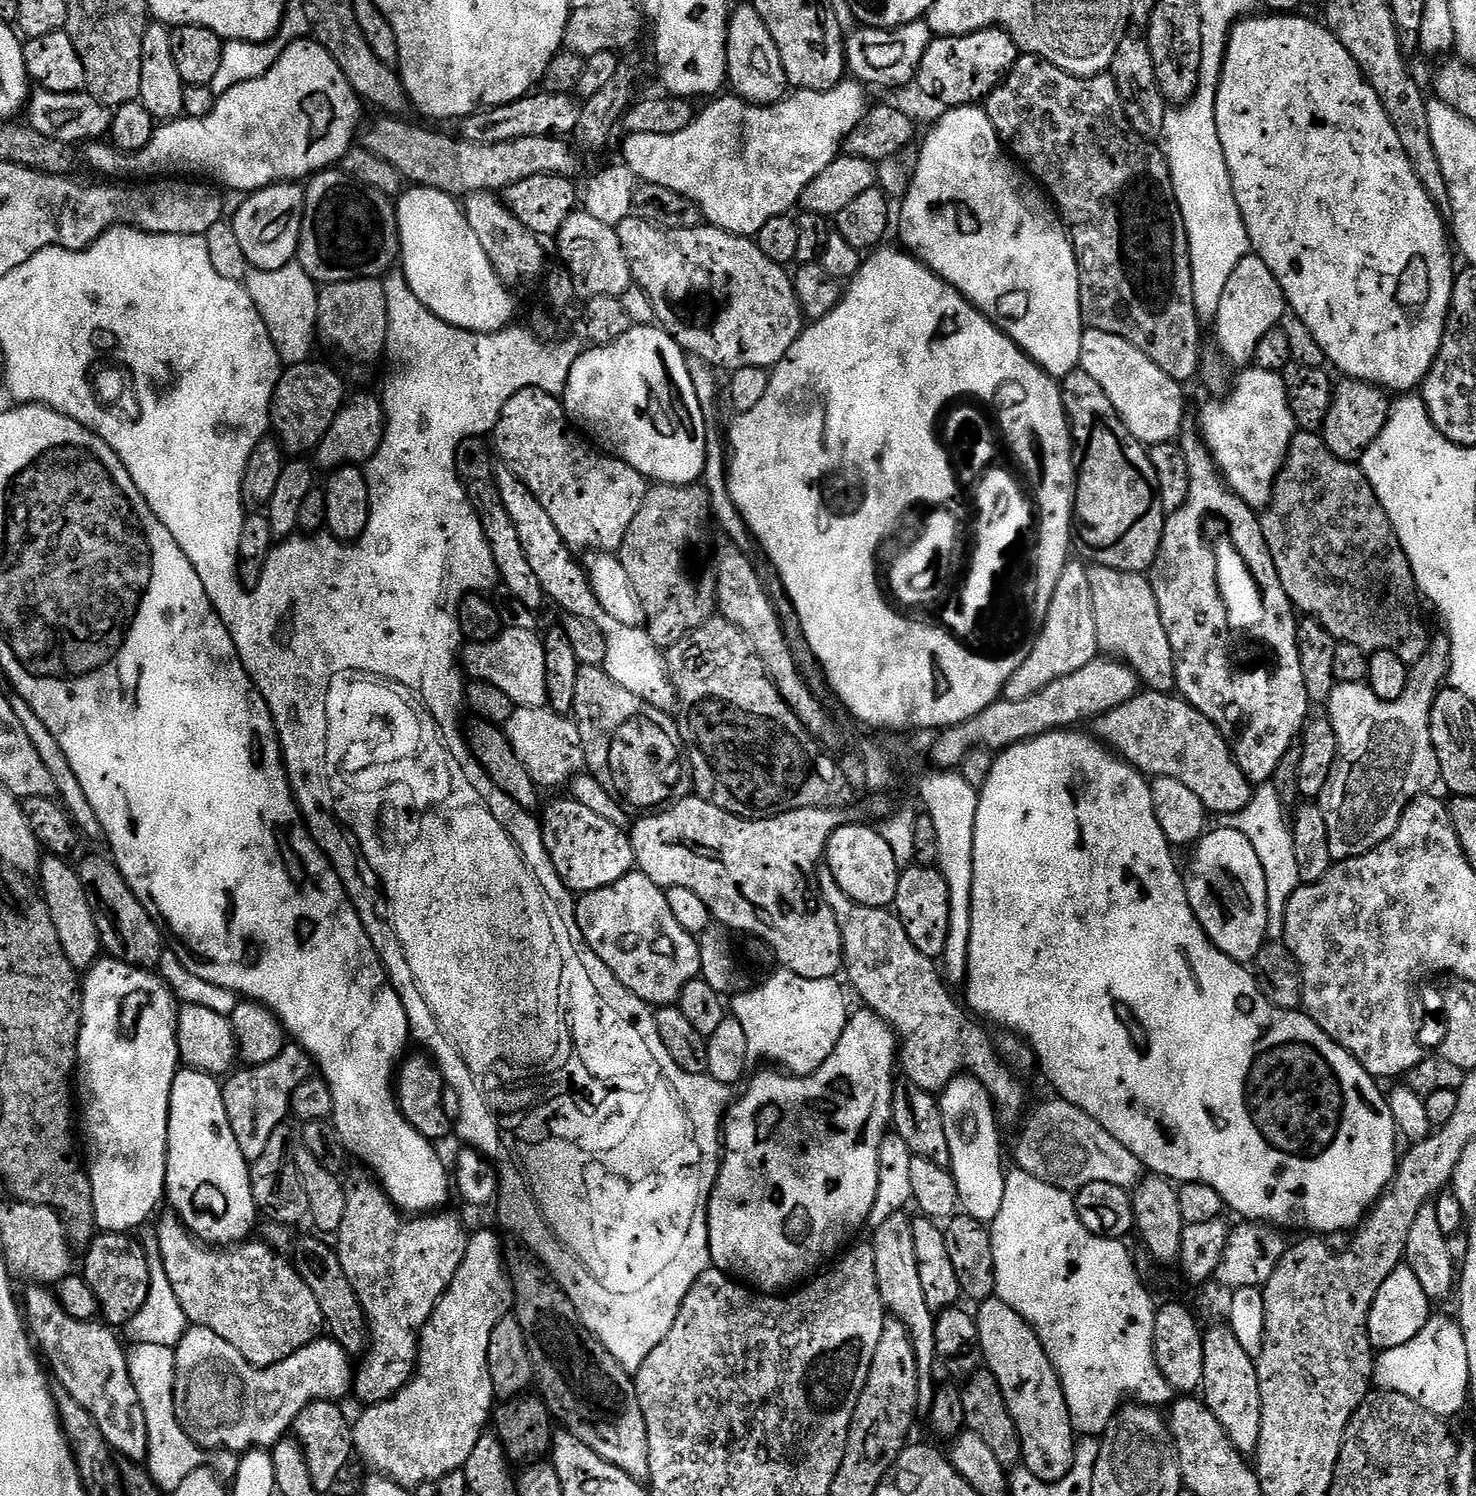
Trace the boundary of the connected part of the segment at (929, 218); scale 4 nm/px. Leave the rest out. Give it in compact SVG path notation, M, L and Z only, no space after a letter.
M983 107L948 108L945 113L945 116L929 130L928 137L920 148L912 185L909 186L908 193L900 204L900 240L905 244L901 245L911 255L927 264L947 284L957 288L982 315L988 317L1001 332L1007 334L1049 376L1053 378L1068 376L1071 372L1077 371L1080 363L1082 334L1086 330L1086 325L1080 313L1080 268L1076 265L1076 251L1072 249L1072 241L1065 225L1058 219L1058 213L1050 203L1049 197L1010 159L1005 145L1000 143L1000 135L997 134L996 127L990 122L987 111Z

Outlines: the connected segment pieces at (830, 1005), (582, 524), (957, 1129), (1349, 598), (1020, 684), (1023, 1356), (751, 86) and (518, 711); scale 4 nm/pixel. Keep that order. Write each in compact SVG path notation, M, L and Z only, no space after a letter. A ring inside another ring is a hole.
M787 970L779 971L765 984L757 983L748 992L733 995L730 1012L742 1026L753 1057L777 1060L781 1064L777 1065L791 1075L809 1076L824 1065L842 1038L850 1007L835 979L811 980Z
M523 388L516 392L506 402L506 406L502 406L494 438L497 454L512 467L511 475L521 480L527 488L537 484L531 494L548 514L571 553L579 554L578 552L584 552L588 548L592 554L613 555L620 550L626 531L645 501L645 494L649 490L647 477L615 455L595 452L565 416L557 397L540 388Z
M957 1074L939 1093L938 1105L948 1143L948 1164L960 1195L960 1208L975 1220L990 1222L1002 1206L1006 1175L1006 1167L1000 1161L994 1101L982 1081L971 1074Z
M1300 430L1297 431L1290 442L1288 456L1284 459L1284 467L1280 469L1279 474L1276 476L1276 481L1280 484L1280 492L1284 492L1284 488L1288 488L1288 492L1292 492L1292 496L1270 496L1267 501L1268 509L1265 510L1264 516L1262 512L1259 522L1264 541L1268 547L1268 553L1274 564L1274 570L1280 579L1282 590L1286 590L1288 599L1292 601L1293 605L1301 613L1304 611L1304 614L1307 614L1311 619L1317 620L1337 642L1358 646L1366 654L1371 654L1378 650L1390 650L1394 654L1398 654L1398 658L1402 658L1404 664L1409 666L1416 664L1428 653L1430 647L1428 632L1424 629L1424 624L1420 621L1419 614L1416 613L1416 596L1418 597L1416 579L1410 570L1408 559L1401 550L1400 543L1390 526L1390 522L1386 518L1386 514L1370 486L1370 482L1364 477L1364 469L1347 460L1339 460L1324 444L1323 435Z
M1069 562L1056 578L1048 611L1042 617L1038 635L1031 641L1028 656L1004 684L1003 699L1022 702L1022 698L1038 694L1038 690L1050 686L1050 682L1066 678L1066 674L1074 674L1074 670L1082 670L1086 662L1097 659L1097 656L1094 602L1090 594L1088 568Z
M989 1298L979 1301L977 1308L980 1309L975 1309L974 1319L978 1348L984 1351L984 1360L988 1363L985 1364L987 1371L994 1374L1002 1390L1002 1398L1006 1398L1010 1418L1014 1418L1014 1426L1020 1435L1023 1467L1031 1471L1038 1479L1058 1480L1070 1471L1072 1463L1069 1461L1069 1453L1074 1448L1072 1423L1058 1374L1042 1342L1036 1337L1036 1331L1013 1308L1006 1306L1006 1302L1002 1302L999 1298Z
M744 2L740 9L731 13L728 21L728 74L727 83L737 97L751 103L767 106L784 99L789 91L788 76L784 73L782 58L762 18L752 9L751 3Z
M548 706L517 707L507 722L506 735L508 745L541 789L567 785L585 767L580 731L567 715L560 715Z

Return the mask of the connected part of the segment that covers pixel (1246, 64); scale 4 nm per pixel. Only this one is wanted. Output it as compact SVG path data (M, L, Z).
M1264 14L1244 18L1232 28L1228 47L1224 49L1224 67L1220 70L1220 85L1216 87L1216 130L1222 154L1226 160L1234 202L1242 216L1251 251L1266 262L1270 274L1284 291L1287 307L1310 330L1314 342L1322 346L1324 359L1345 377L1364 380L1392 394L1408 394L1421 383L1438 354L1448 302L1452 297L1454 267L1448 253L1450 240L1436 218L1435 203L1420 184L1412 163L1398 142L1398 134L1374 90L1360 74L1360 67L1350 58L1346 46L1338 42L1323 23L1315 24L1296 14Z

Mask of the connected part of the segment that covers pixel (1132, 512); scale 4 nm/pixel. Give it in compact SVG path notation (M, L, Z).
M1079 472L1076 474L1074 489L1074 516L1077 521L1085 524L1079 527L1078 536L1083 545L1107 544L1116 540L1120 532L1131 527L1136 517L1148 507L1148 493L1154 484L1147 475L1138 474L1138 478L1104 478L1104 472Z

